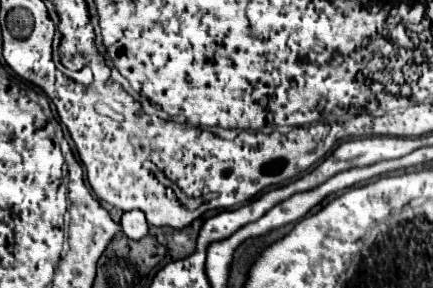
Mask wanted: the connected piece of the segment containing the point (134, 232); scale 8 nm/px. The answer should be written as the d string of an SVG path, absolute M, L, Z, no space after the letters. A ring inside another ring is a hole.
M138 209L126 211L122 213L122 221L120 221L122 231L130 237L130 239L142 239L148 235L148 223L144 219L144 213Z

